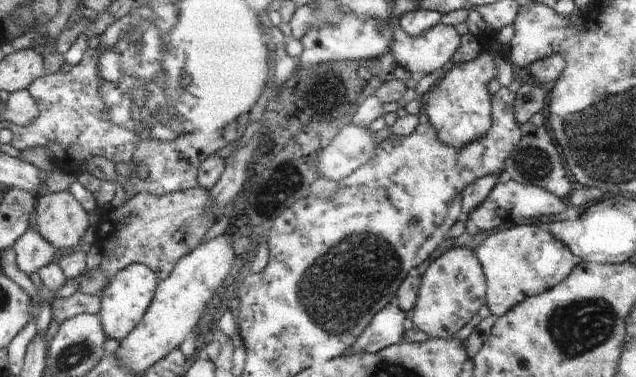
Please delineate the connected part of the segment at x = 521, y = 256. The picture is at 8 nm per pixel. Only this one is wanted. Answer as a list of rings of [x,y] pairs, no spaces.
[[[513,224],[508,229],[491,233],[482,242],[473,252],[487,279],[485,301],[495,319],[511,311],[524,298],[541,295],[559,285],[581,262],[559,239],[545,231],[543,226]]]

